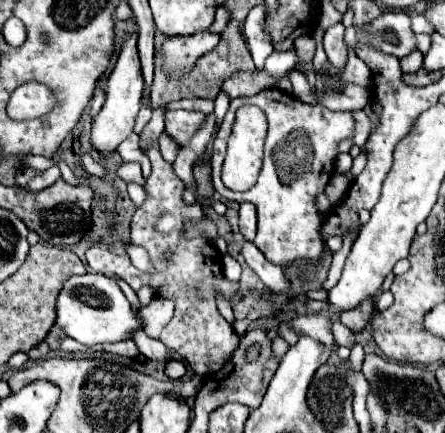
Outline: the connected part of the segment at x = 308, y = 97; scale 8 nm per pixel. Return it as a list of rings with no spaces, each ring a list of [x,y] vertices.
[[[292,70],[288,78],[292,82],[292,94],[302,102],[310,102],[312,104],[312,94],[310,94],[310,86],[306,82],[306,76],[300,70]]]

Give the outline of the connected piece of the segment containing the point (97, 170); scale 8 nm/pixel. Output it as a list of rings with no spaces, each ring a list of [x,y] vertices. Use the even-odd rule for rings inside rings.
[[[82,156],[82,166],[86,168],[86,172],[94,174],[94,176],[108,176],[108,168],[102,166],[100,162],[96,162],[92,156]]]

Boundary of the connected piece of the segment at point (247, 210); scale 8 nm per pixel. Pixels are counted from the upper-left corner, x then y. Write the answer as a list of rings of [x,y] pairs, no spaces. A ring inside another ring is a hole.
[[[242,202],[240,204],[240,232],[244,234],[246,240],[254,240],[256,224],[258,224],[256,206],[250,204],[250,202]]]

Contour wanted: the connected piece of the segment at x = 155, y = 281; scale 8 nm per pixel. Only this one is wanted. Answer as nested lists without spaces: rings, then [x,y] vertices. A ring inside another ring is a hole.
[[[152,142],[144,154],[152,162],[152,174],[146,178],[144,192],[146,200],[134,212],[130,224],[130,244],[146,248],[154,272],[142,272],[132,266],[128,256],[118,256],[99,247],[92,247],[86,252],[88,266],[98,274],[116,274],[124,278],[134,290],[140,286],[150,286],[156,298],[168,298],[176,304],[172,320],[160,334],[160,340],[178,352],[184,360],[190,362],[196,374],[214,374],[240,344],[240,336],[234,328],[222,318],[216,306],[216,296],[224,296],[228,302],[238,294],[240,284],[230,282],[222,272],[220,252],[210,246],[204,236],[184,238],[186,222],[200,222],[204,218],[200,204],[186,204],[182,198],[184,182],[174,174],[172,164],[168,164],[158,148],[158,142]],[[102,258],[102,262],[100,262]]]

